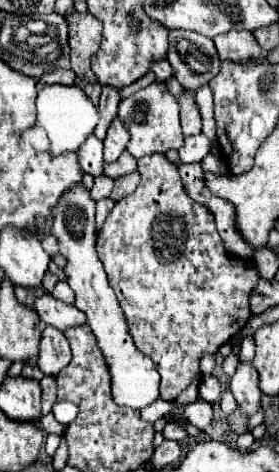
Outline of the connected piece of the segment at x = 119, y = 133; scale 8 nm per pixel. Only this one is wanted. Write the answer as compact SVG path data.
M116 118L110 128L108 128L108 134L104 138L104 160L106 162L114 162L118 160L118 156L124 152L126 144L128 144L128 130L124 128L124 124Z

